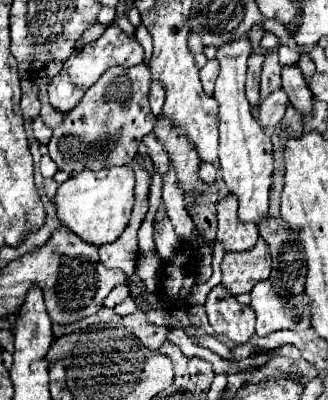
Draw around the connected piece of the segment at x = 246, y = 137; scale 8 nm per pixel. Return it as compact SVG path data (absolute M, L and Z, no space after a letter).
M247 35L229 43L227 47L217 49L217 61L221 63L219 77L215 81L213 97L219 103L217 119L219 119L219 161L221 161L221 177L231 191L239 199L239 221L241 223L263 223L269 211L269 191L273 179L273 147L265 129L251 115L251 105L245 99L245 69L247 57L251 55L251 45Z

